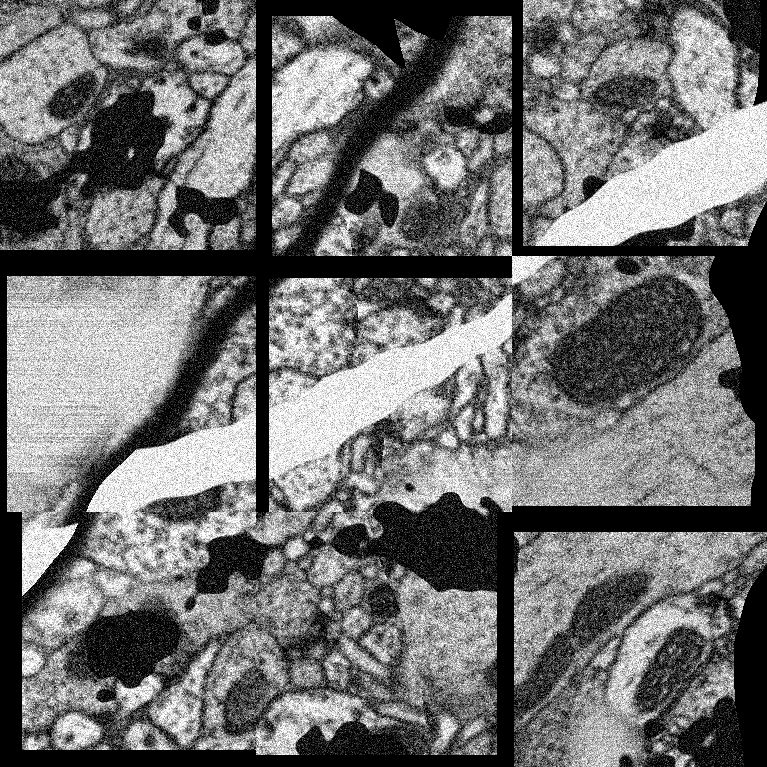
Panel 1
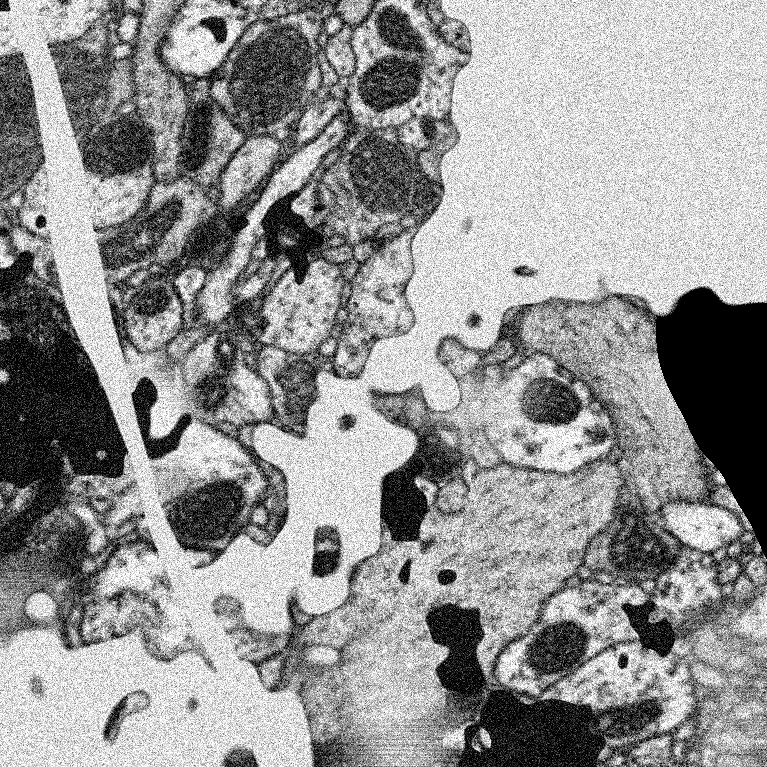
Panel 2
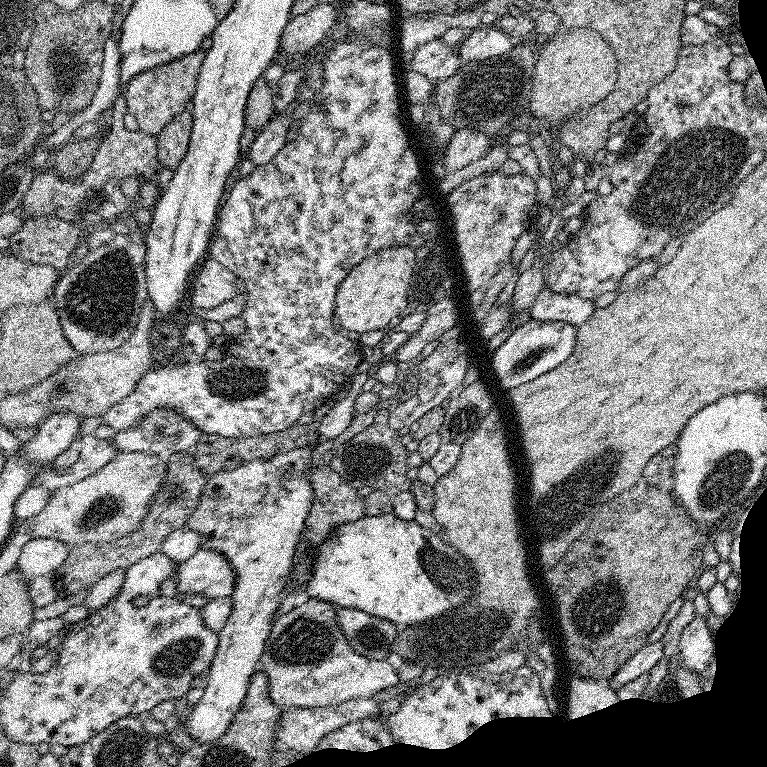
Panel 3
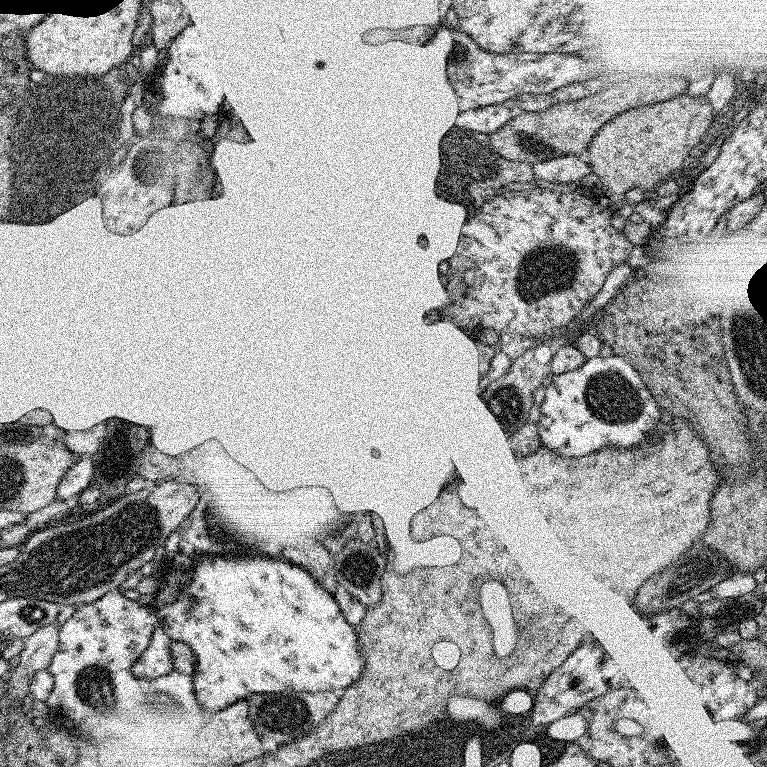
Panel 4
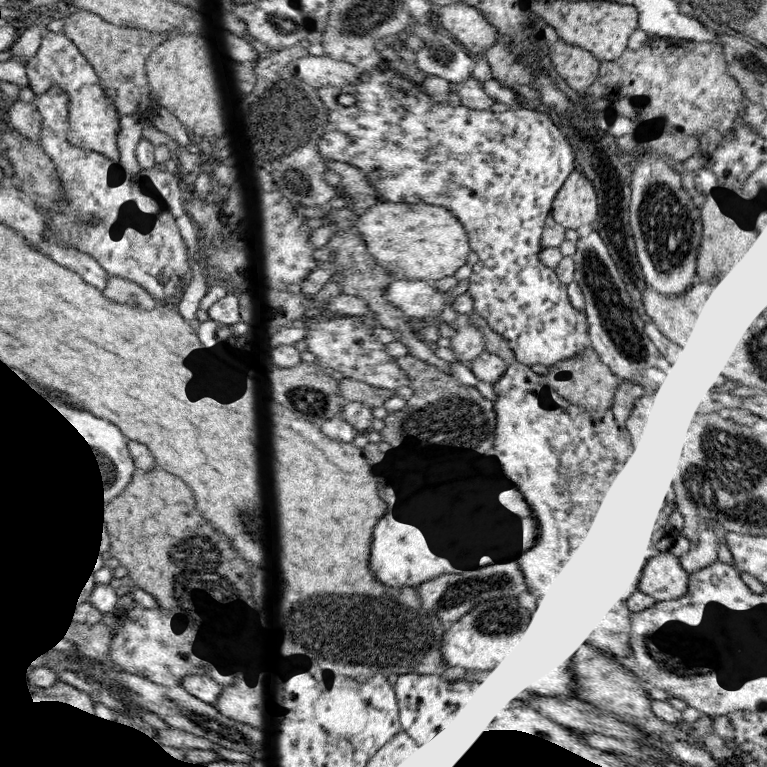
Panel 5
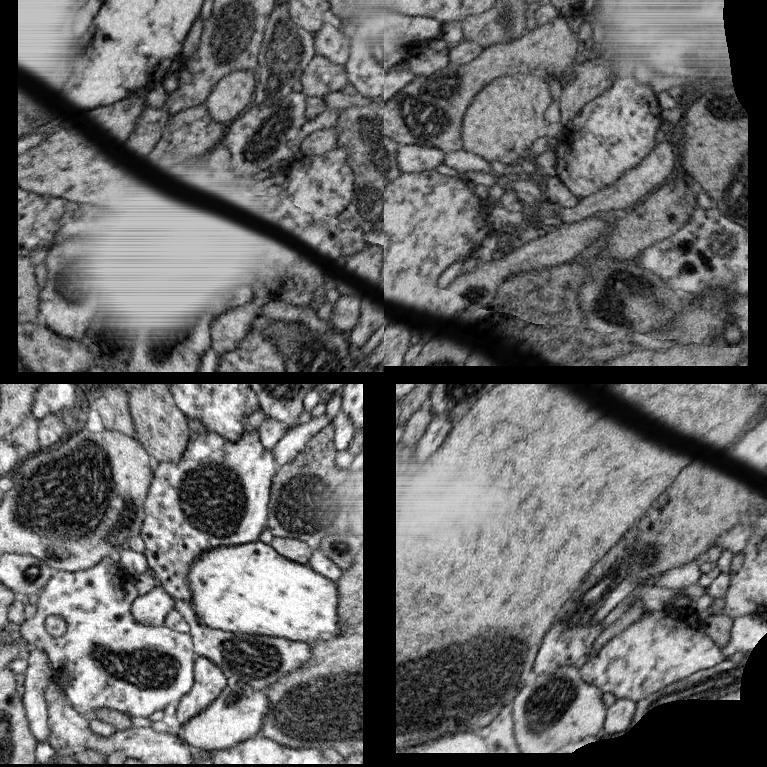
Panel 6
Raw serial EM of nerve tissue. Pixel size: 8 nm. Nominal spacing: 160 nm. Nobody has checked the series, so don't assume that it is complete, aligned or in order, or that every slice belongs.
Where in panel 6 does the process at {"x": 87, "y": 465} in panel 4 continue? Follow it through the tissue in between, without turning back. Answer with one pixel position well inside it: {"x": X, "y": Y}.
{"x": 61, "y": 391}

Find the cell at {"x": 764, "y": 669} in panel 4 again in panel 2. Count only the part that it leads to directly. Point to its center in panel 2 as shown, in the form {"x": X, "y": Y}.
{"x": 707, "y": 647}

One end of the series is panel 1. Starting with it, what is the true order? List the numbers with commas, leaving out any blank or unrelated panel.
1, 3, 5, 6, 4, 2

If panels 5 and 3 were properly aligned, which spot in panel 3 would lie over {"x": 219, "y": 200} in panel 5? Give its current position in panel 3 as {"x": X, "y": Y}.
{"x": 554, "y": 189}

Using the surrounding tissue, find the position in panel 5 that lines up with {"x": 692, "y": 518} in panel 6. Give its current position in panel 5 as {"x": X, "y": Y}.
{"x": 145, "y": 513}

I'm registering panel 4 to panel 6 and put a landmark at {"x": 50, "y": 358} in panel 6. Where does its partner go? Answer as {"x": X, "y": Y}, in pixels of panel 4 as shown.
{"x": 68, "y": 457}

